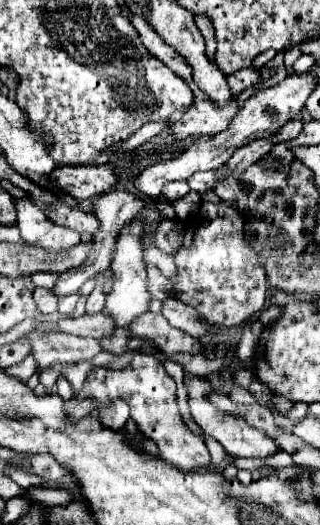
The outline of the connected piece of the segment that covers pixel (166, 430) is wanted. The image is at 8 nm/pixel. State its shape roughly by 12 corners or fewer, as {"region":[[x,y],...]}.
{"region":[[138,354],[90,396],[124,398],[140,432],[182,472],[212,464],[182,422],[174,378]]}

